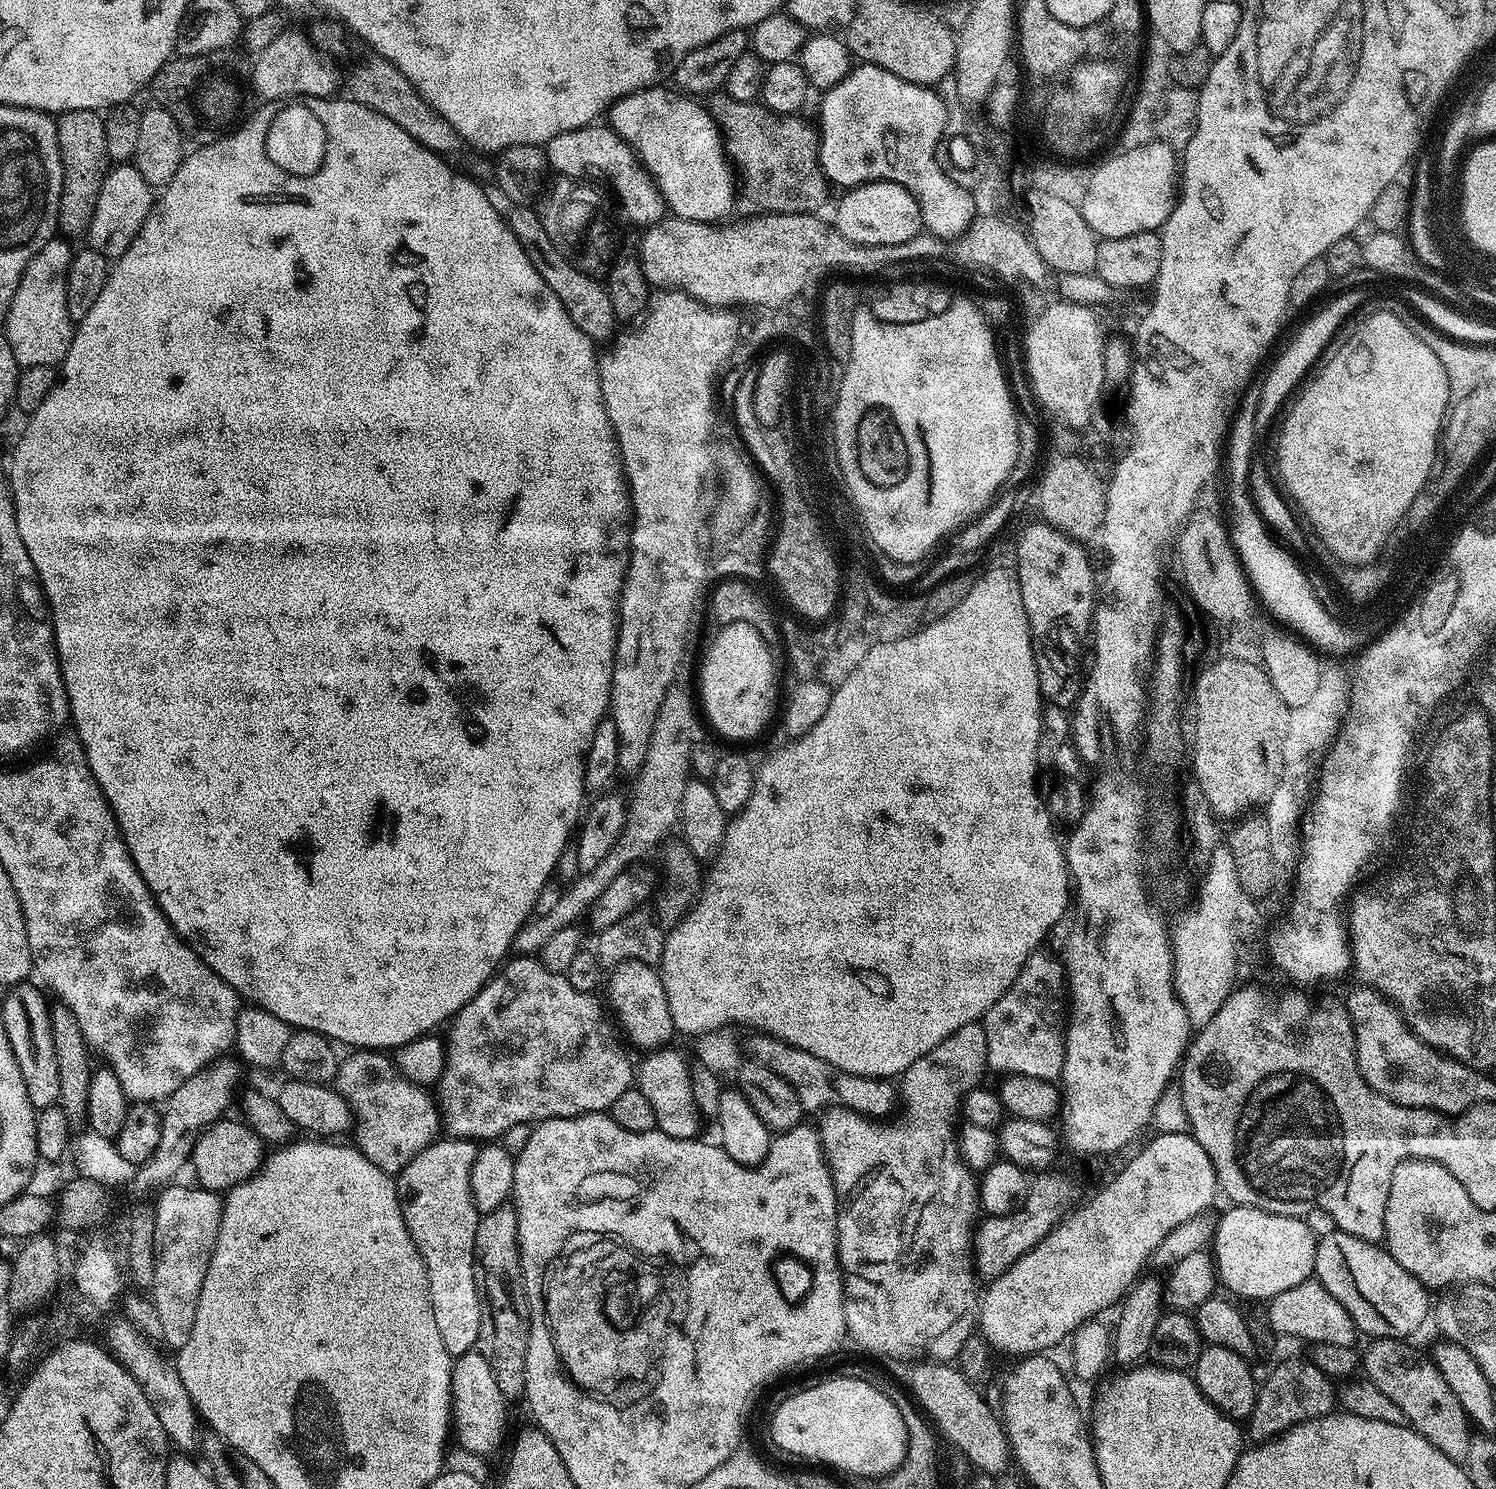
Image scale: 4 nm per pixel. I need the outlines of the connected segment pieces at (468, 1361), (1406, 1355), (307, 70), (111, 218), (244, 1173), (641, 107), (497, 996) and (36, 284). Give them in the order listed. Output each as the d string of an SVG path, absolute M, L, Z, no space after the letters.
M471 1350L455 1357L452 1362L452 1417L454 1440L476 1456L488 1456L504 1440L508 1432L509 1401L498 1390L490 1362L478 1351Z
M1376 1338L1369 1344L1372 1345L1362 1352L1362 1372L1368 1375L1367 1383L1386 1394L1405 1414L1407 1427L1426 1438L1434 1450L1442 1450L1446 1458L1463 1462L1474 1432L1462 1402L1454 1398L1454 1390L1450 1390L1446 1378L1442 1378L1431 1355L1424 1353L1423 1356L1408 1345L1411 1343L1400 1338Z
M281 31L270 46L259 49L256 65L252 68L252 88L261 101L307 98L310 96L331 97L336 88L336 72L324 64L325 57L317 51L315 43L300 32Z
M120 162L109 171L107 178L102 182L102 190L98 194L98 206L94 206L94 218L90 222L86 233L87 247L93 248L98 254L109 258L121 256L134 242L138 230L146 222L154 207L154 189L148 185L145 178L131 163Z
M221 1118L215 1124L205 1128L196 1140L190 1161L190 1172L196 1175L195 1183L201 1188L227 1193L229 1188L251 1180L260 1170L266 1159L266 1145L257 1132L253 1132L247 1123L235 1124L229 1118Z
M668 86L644 88L624 96L606 113L607 123L632 147L640 162L651 173L660 188L667 211L681 220L716 222L732 208L732 199L738 192L738 180L726 151L726 143L711 111L699 99Z
M520 956L512 959L509 959L503 965L502 970L497 971L492 979L484 985L484 989L469 1004L462 1006L462 1010L456 1013L450 1021L452 1029L449 1030L448 1036L446 1035L444 1072L435 1085L434 1100L438 1105L443 1131L445 1128L448 1131L445 1133L449 1137L458 1140L492 1142L503 1137L504 1132L510 1130L510 1126L518 1126L519 1124L535 1126L542 1120L585 1116L591 1112L607 1113L614 1106L616 1099L627 1088L633 1087L634 1084L634 1064L628 1061L628 1056L624 1053L625 1045L622 1043L621 1037L616 1032L617 1037L612 1033L612 1028L608 1025L607 1018L604 1017L604 1012L606 1014L605 1005L603 1003L600 1005L595 1000L597 997L593 993L574 990L574 986L570 986L567 975L546 970L546 966L541 964L539 959L530 956Z
M53 238L30 258L26 270L22 274L22 282L18 282L18 290L14 294L14 302L10 302L8 317L2 322L3 335L10 342L10 350L14 350L14 358L20 363L21 369L30 366L59 366L63 364L70 350L74 321L70 318L70 310L66 306L66 278L70 270L70 262L74 255L69 241L64 238Z

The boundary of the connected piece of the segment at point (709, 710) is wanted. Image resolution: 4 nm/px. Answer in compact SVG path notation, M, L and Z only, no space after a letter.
M726 624L712 640L700 668L698 700L708 720L728 740L748 740L768 724L776 708L773 649L749 624Z

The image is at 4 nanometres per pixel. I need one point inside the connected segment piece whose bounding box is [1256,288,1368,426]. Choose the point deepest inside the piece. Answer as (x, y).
(1294, 362)

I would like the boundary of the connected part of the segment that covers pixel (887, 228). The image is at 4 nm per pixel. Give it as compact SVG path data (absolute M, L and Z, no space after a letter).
M889 180L860 184L843 193L836 208L834 227L852 244L901 244L921 235L918 202L902 186Z

